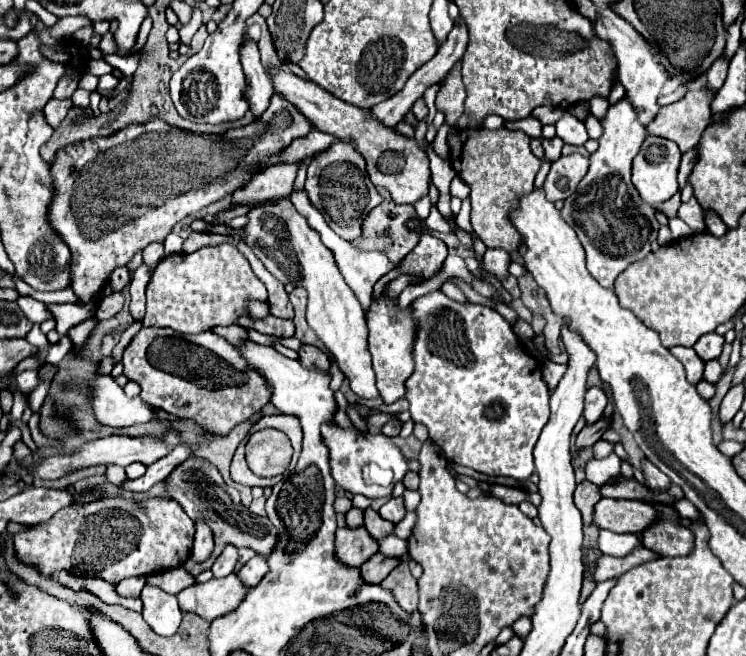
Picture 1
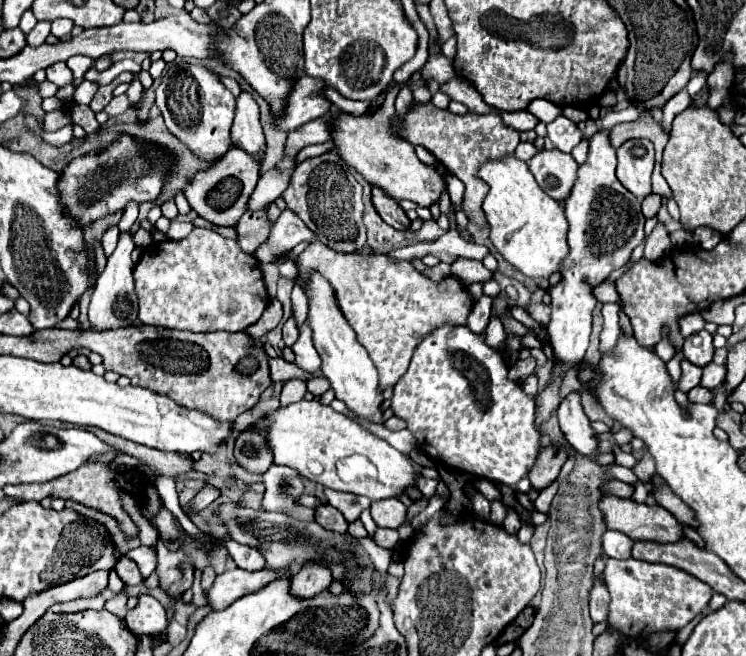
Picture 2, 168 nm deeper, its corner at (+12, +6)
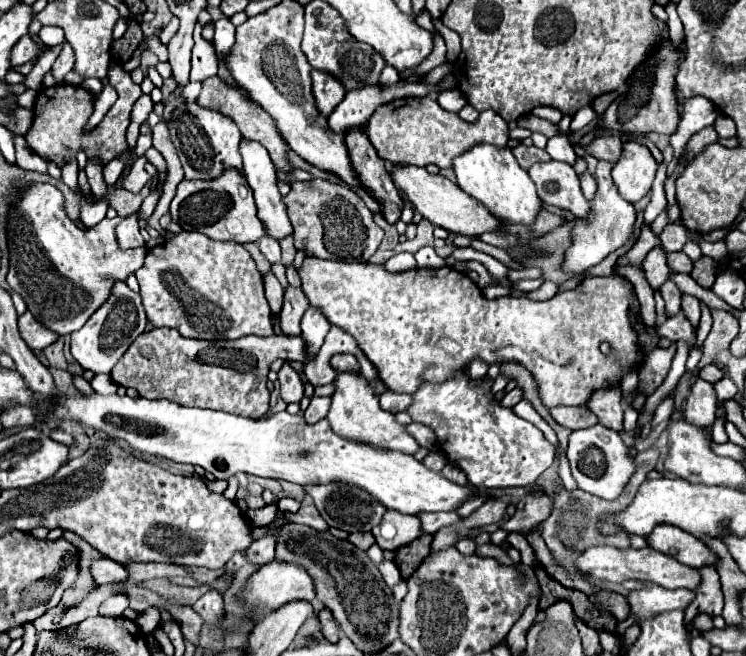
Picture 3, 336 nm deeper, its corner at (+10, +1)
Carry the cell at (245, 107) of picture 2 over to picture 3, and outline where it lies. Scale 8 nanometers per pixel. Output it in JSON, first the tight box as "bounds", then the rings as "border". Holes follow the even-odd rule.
{"bounds":[240,142,294,240],"border":[[[242,142],[240,154],[244,158],[246,182],[254,192],[258,218],[262,220],[266,234],[274,240],[290,236],[294,230],[286,212],[286,204],[282,202],[282,194],[278,192],[274,166],[266,154],[266,148],[256,142]]]}

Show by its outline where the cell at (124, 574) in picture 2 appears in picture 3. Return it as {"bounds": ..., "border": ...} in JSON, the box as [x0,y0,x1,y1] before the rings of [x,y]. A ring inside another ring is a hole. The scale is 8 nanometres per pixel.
{"bounds":[90,556,126,584],"border":[[[104,556],[104,558],[92,560],[90,574],[92,574],[92,578],[94,578],[98,584],[108,584],[108,582],[118,582],[118,580],[122,580],[122,578],[126,576],[126,570],[124,570],[118,562],[114,562],[114,560],[110,560],[110,558]]]}

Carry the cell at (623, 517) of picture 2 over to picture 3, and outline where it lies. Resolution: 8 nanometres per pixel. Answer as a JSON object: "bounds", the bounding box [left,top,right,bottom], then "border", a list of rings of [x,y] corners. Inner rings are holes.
{"bounds":[646,526,718,568],"border":[[[658,526],[650,538],[646,538],[654,550],[660,550],[678,562],[702,568],[702,566],[716,566],[718,556],[698,538],[690,538],[690,534],[682,534],[682,530],[674,530],[674,526]]]}

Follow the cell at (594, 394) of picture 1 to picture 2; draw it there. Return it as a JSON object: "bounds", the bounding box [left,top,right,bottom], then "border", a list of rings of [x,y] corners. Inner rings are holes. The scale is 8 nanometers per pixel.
{"bounds":[558,391,596,455],"border":[[[572,391],[558,409],[558,421],[564,437],[568,443],[582,455],[592,453],[596,449],[594,431],[590,429],[590,419],[586,417],[582,403],[580,403],[580,391]]]}

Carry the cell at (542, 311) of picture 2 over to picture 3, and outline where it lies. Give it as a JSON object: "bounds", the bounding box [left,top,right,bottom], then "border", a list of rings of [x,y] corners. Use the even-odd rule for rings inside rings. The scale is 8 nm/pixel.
{"bounds":[300,258,644,408],"border":[[[306,258],[304,264],[302,264],[302,270],[300,270],[300,278],[302,278],[302,290],[304,294],[308,296],[310,304],[312,306],[318,306],[326,318],[330,320],[330,324],[336,324],[340,328],[344,328],[348,334],[352,334],[360,346],[360,350],[366,354],[366,358],[376,366],[378,370],[378,376],[380,380],[386,384],[388,390],[392,392],[404,392],[404,394],[414,394],[418,390],[418,386],[430,382],[430,384],[442,384],[446,382],[454,372],[458,370],[466,370],[470,366],[472,360],[480,358],[482,362],[486,362],[488,366],[492,364],[504,364],[504,362],[518,362],[522,364],[526,370],[530,370],[534,382],[536,382],[536,388],[538,388],[538,396],[542,400],[542,404],[546,408],[554,408],[554,406],[586,406],[586,402],[590,400],[590,396],[600,390],[600,388],[612,388],[612,386],[618,386],[622,376],[632,370],[632,368],[638,368],[644,360],[644,352],[640,350],[638,346],[638,332],[632,328],[632,322],[630,322],[630,308],[632,308],[632,302],[634,302],[634,290],[632,290],[632,284],[622,278],[622,276],[600,276],[600,278],[586,278],[578,288],[574,290],[568,290],[568,292],[560,292],[556,294],[554,298],[546,300],[546,302],[534,302],[530,298],[514,298],[514,296],[508,296],[508,298],[494,298],[494,300],[488,300],[484,298],[482,290],[464,274],[464,272],[458,272],[454,268],[448,268],[448,266],[442,266],[438,270],[422,270],[422,268],[414,268],[414,270],[406,270],[406,272],[398,272],[398,274],[390,274],[384,270],[384,266],[376,266],[376,264],[370,264],[370,262],[330,262],[330,260],[318,260],[318,258]],[[602,342],[608,342],[610,344],[610,354],[602,354],[600,352],[600,344]]]}

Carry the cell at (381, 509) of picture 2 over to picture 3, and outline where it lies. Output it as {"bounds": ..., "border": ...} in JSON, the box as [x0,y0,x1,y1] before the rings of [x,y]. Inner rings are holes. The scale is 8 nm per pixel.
{"bounds":[372,510,422,552],"border":[[[388,510],[386,518],[382,518],[382,522],[390,522],[396,528],[396,534],[392,538],[388,538],[388,540],[380,534],[378,526],[372,530],[372,534],[376,538],[376,544],[382,550],[396,552],[400,546],[406,546],[406,544],[410,544],[410,542],[414,542],[416,538],[422,536],[422,526],[420,526],[418,516],[406,516],[406,514],[398,514],[396,510]]]}

